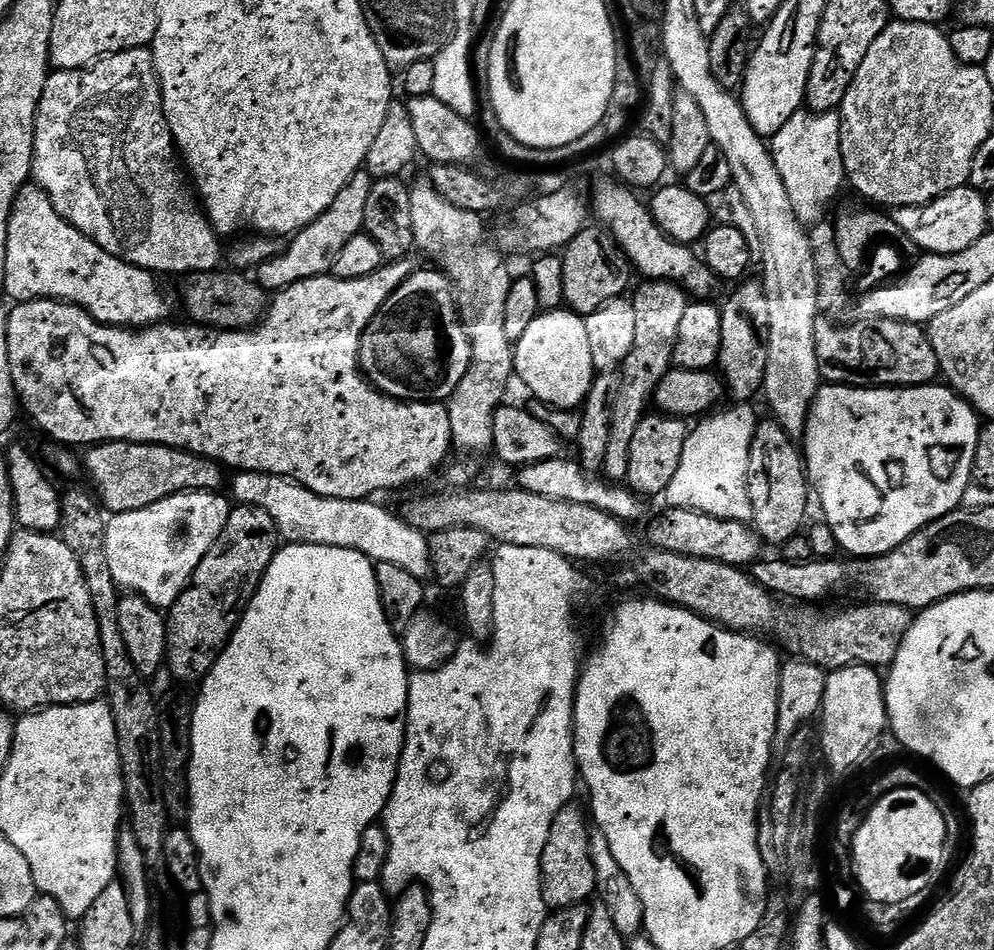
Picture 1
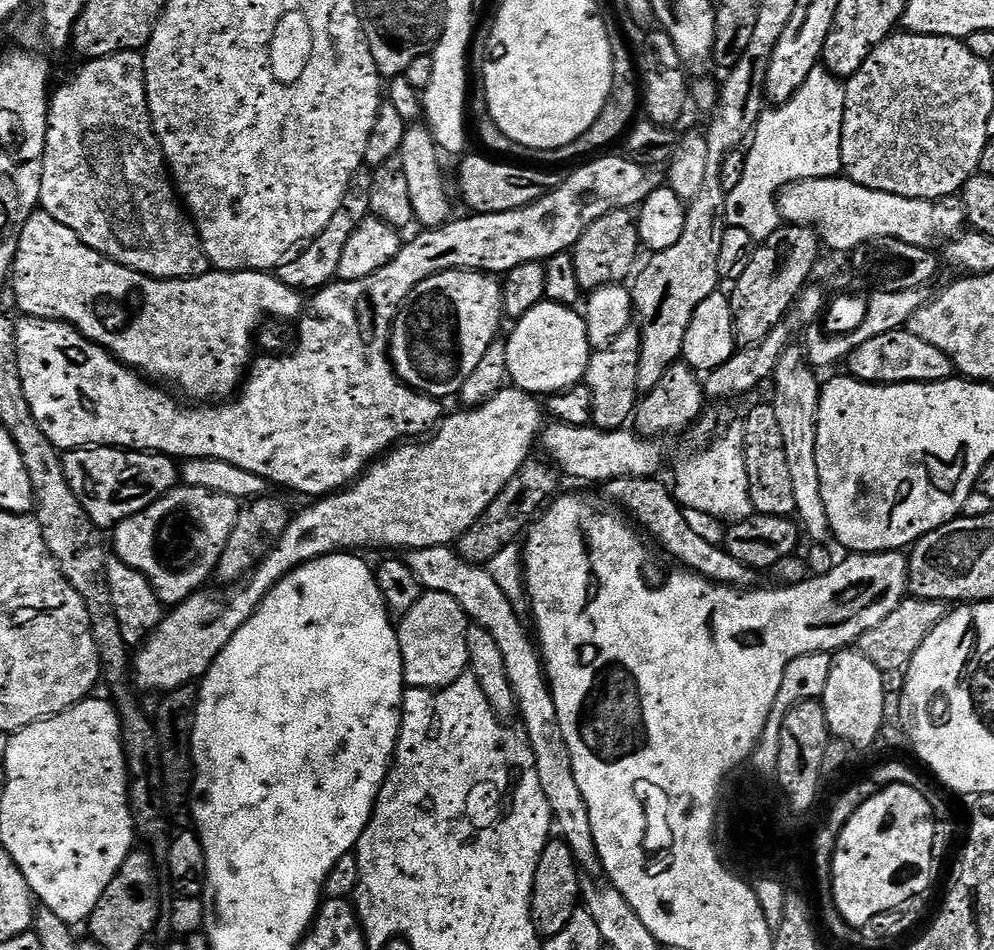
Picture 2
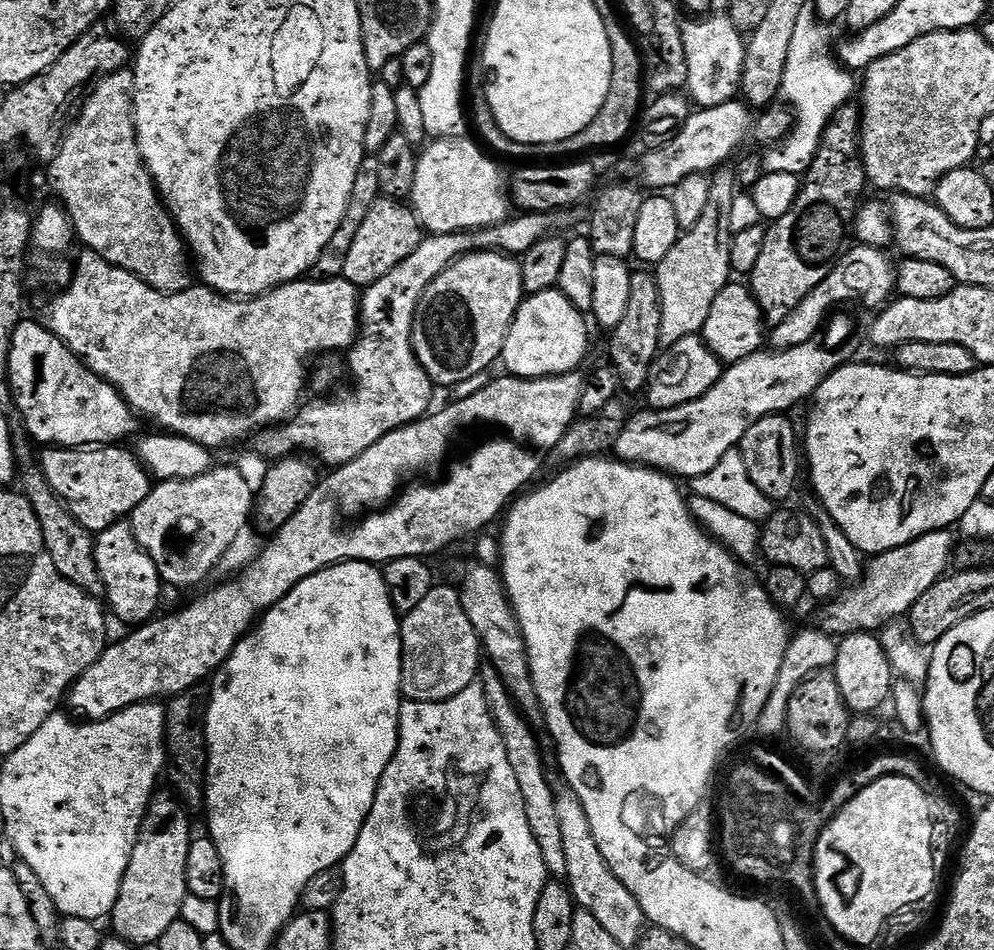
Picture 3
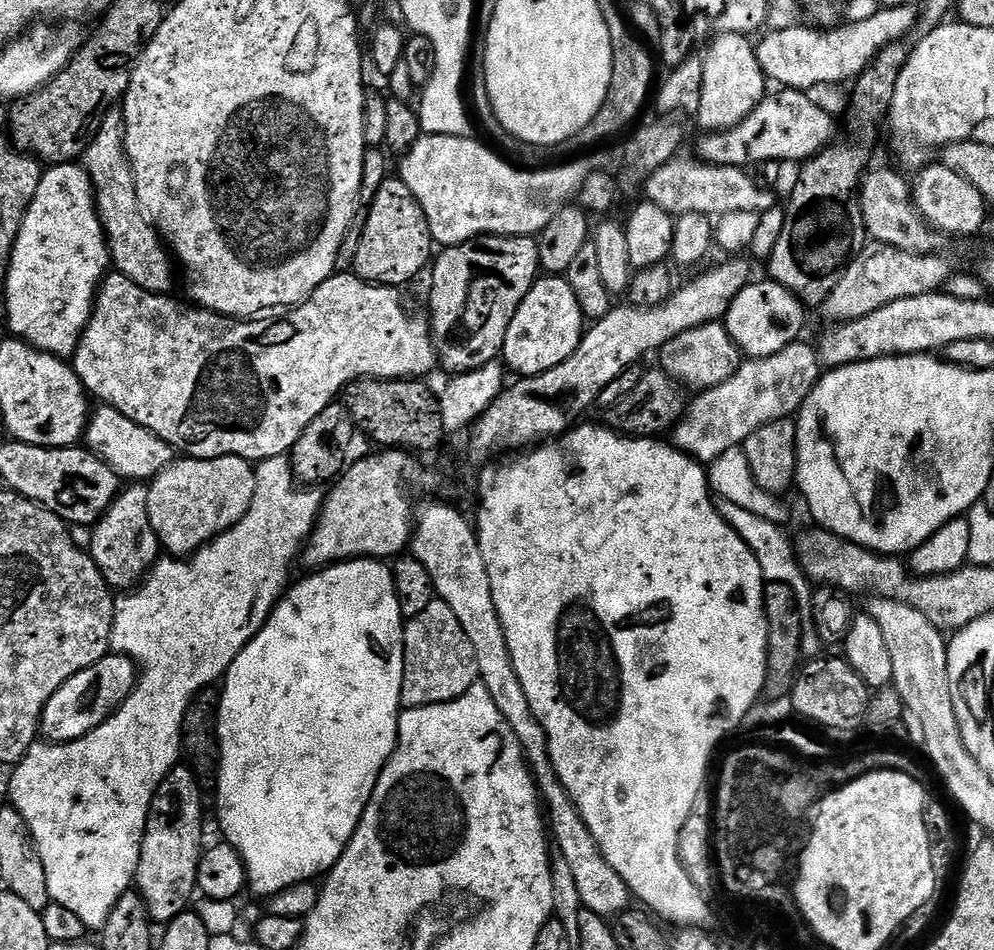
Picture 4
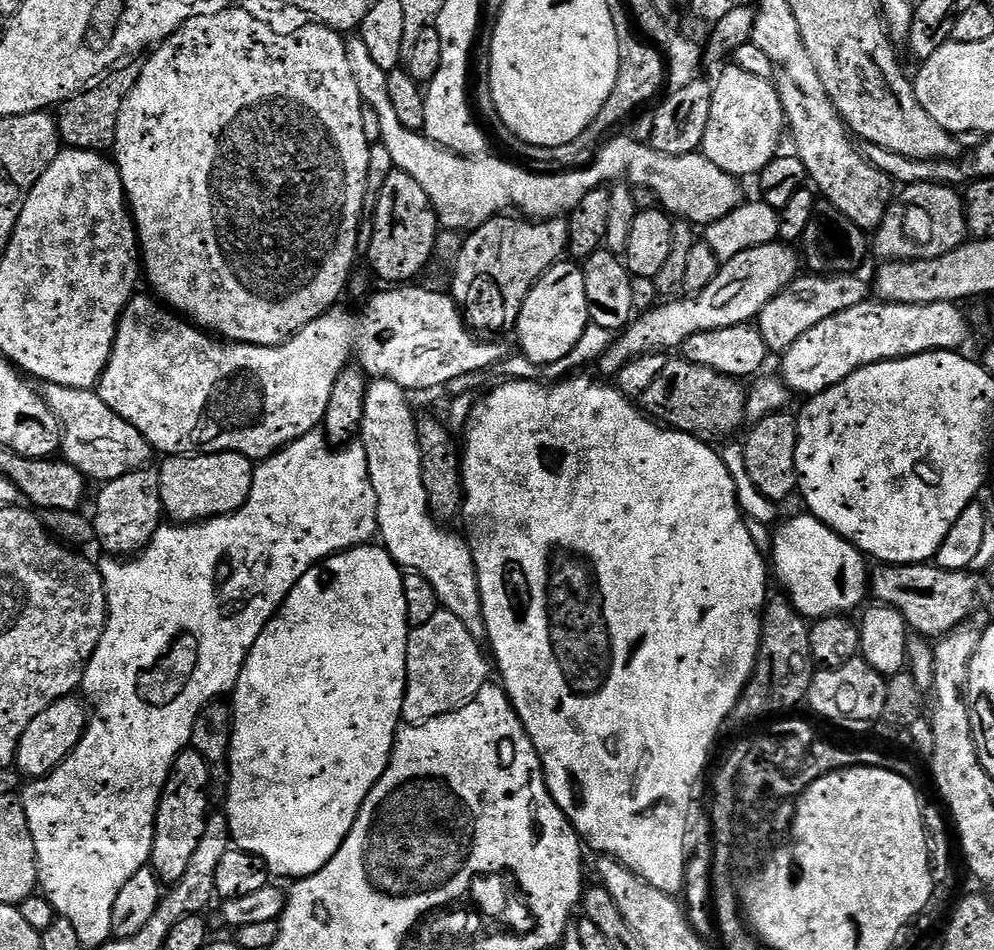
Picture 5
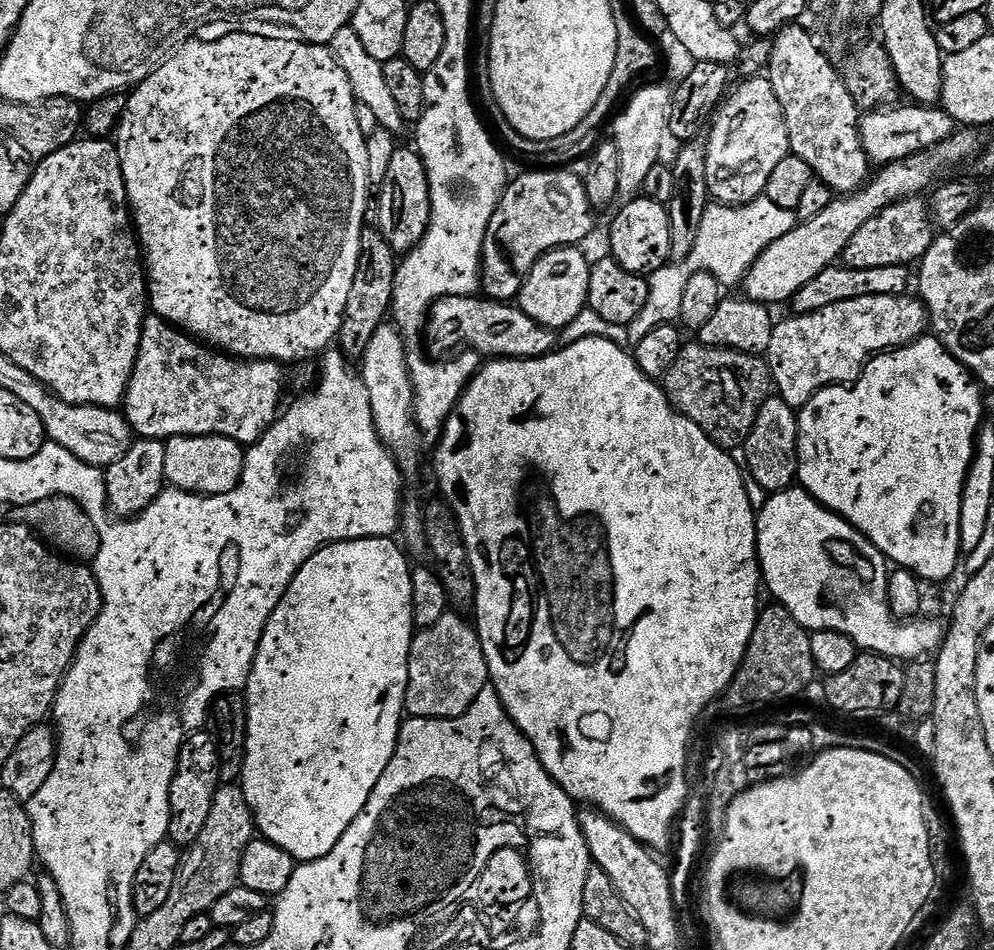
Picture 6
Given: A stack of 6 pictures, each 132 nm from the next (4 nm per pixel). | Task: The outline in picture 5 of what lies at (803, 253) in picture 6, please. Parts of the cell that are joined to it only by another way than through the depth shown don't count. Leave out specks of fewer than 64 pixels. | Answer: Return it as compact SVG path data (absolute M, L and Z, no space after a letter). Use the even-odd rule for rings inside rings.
M773 242L742 250L740 254L734 254L734 258L723 261L720 269L699 292L681 295L681 300L660 304L649 312L641 311L605 350L604 357L600 360L601 370L616 372L627 360L632 360L643 352L656 352L659 348L679 349L686 338L699 332L755 321L762 306L783 288L787 288L801 271L802 264L798 259L797 249L795 252L792 248L795 247L784 242Z

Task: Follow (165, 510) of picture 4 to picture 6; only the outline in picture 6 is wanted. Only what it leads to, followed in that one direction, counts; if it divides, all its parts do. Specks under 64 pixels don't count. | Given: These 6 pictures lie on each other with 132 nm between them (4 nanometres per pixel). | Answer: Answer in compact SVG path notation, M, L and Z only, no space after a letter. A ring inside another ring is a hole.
M173 436L165 443L165 476L171 487L181 492L195 492L197 496L217 496L226 494L238 486L244 469L245 449L237 442L225 436Z

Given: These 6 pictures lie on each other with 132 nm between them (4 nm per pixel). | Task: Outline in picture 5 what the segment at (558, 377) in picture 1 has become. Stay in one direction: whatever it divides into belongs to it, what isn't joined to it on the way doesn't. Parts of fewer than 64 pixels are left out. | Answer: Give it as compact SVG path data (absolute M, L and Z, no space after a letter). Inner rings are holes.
M561 258L536 279L536 285L526 294L514 325L516 340L524 356L532 364L556 364L576 348L576 343L590 328L586 306L584 269L579 263Z

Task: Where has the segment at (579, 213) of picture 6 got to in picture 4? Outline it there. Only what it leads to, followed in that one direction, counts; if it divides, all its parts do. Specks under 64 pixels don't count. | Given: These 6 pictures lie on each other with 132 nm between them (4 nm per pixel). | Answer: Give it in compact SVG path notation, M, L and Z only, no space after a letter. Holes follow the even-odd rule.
M477 236L441 252L430 268L432 293L428 296L438 364L448 374L474 371L503 353L506 330L541 271L540 246L530 236Z

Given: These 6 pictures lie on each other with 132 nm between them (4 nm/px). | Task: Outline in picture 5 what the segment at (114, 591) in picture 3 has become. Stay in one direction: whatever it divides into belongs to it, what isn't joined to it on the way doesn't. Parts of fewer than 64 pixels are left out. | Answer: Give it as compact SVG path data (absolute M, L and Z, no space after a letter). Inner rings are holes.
M144 467L128 472L118 479L107 481L96 500L93 514L94 536L105 548L105 553L116 558L128 558L144 551L161 526L160 474L157 469ZM161 516L161 517L160 517Z

